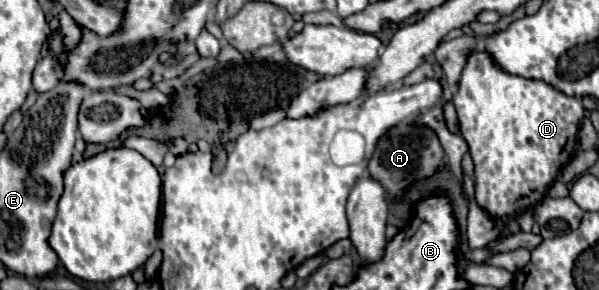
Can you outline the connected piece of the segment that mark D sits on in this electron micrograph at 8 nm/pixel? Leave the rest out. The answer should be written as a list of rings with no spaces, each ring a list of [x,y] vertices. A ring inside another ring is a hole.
[[[473,50],[467,56],[467,64],[461,72],[459,90],[453,96],[453,104],[459,116],[461,136],[469,144],[469,152],[475,164],[477,204],[495,220],[515,216],[519,210],[531,208],[541,202],[561,166],[575,154],[577,132],[583,120],[581,100],[557,92],[557,88],[545,84],[543,80],[529,80],[501,70],[495,64],[493,56],[485,50]]]

